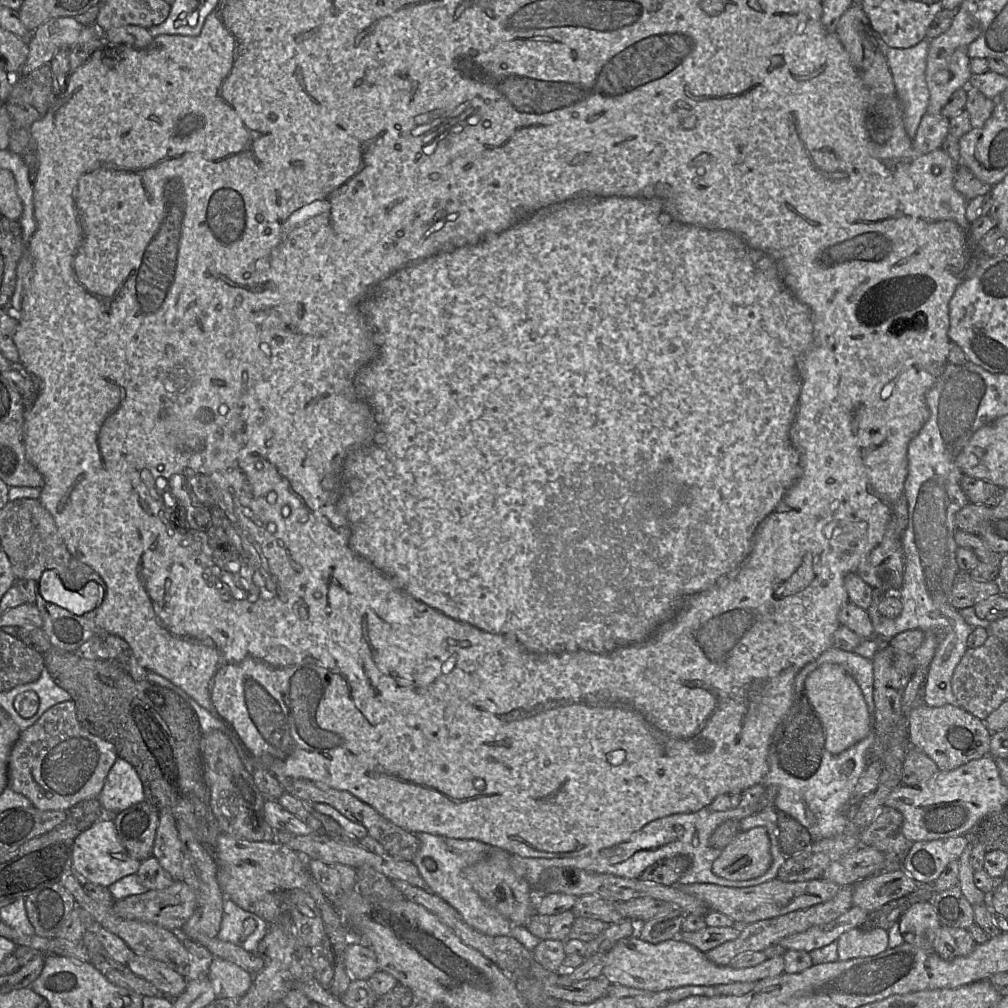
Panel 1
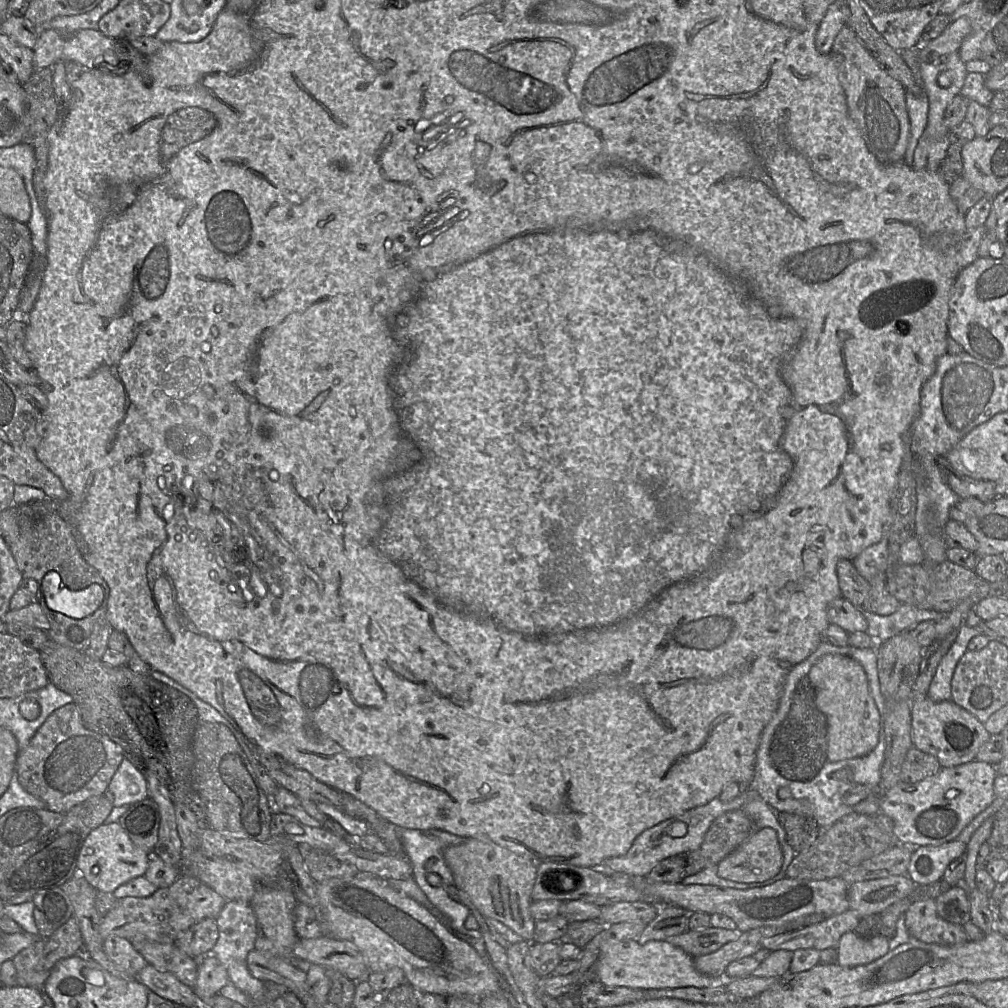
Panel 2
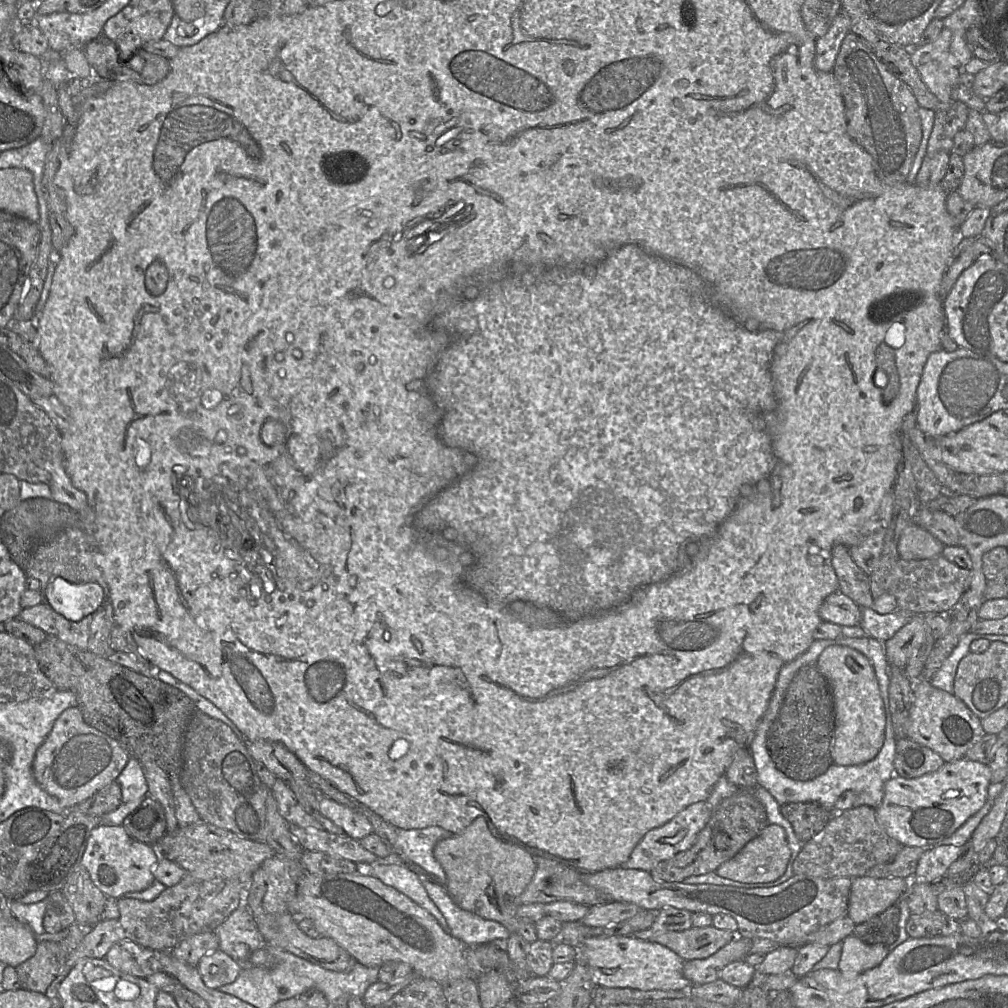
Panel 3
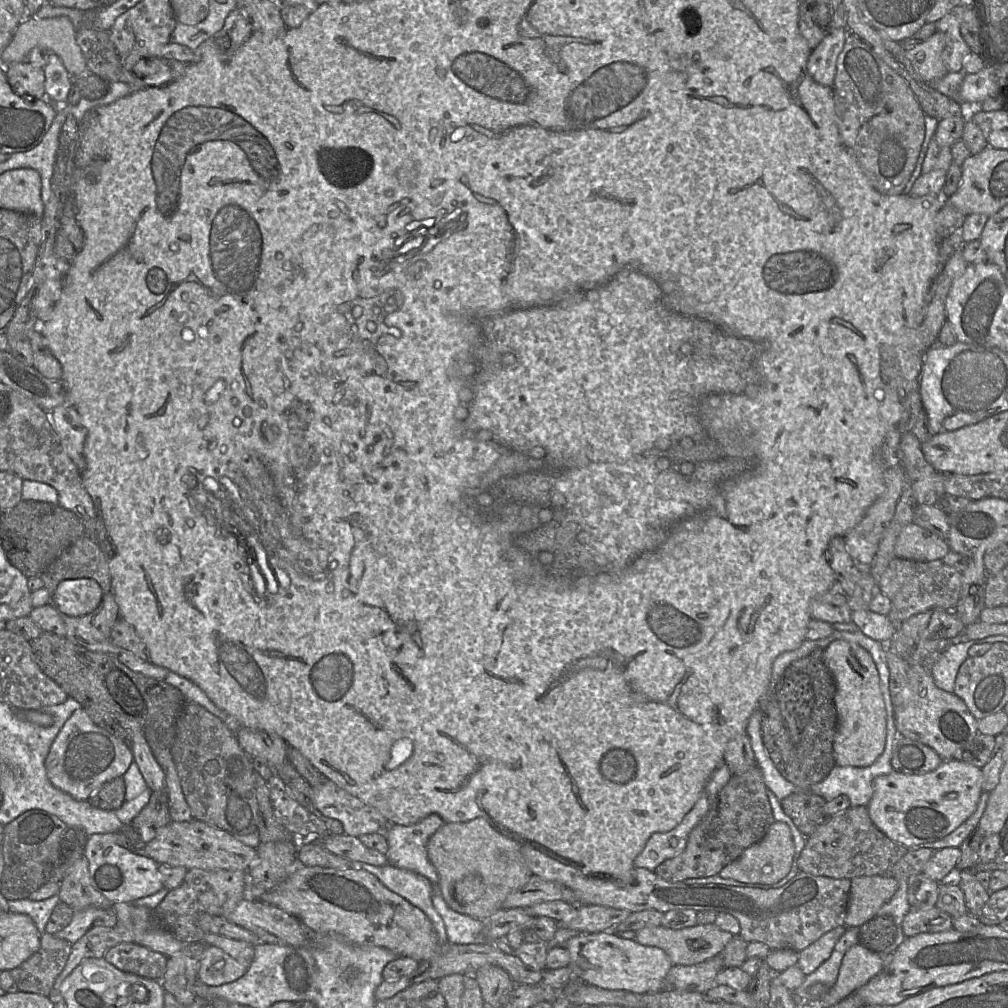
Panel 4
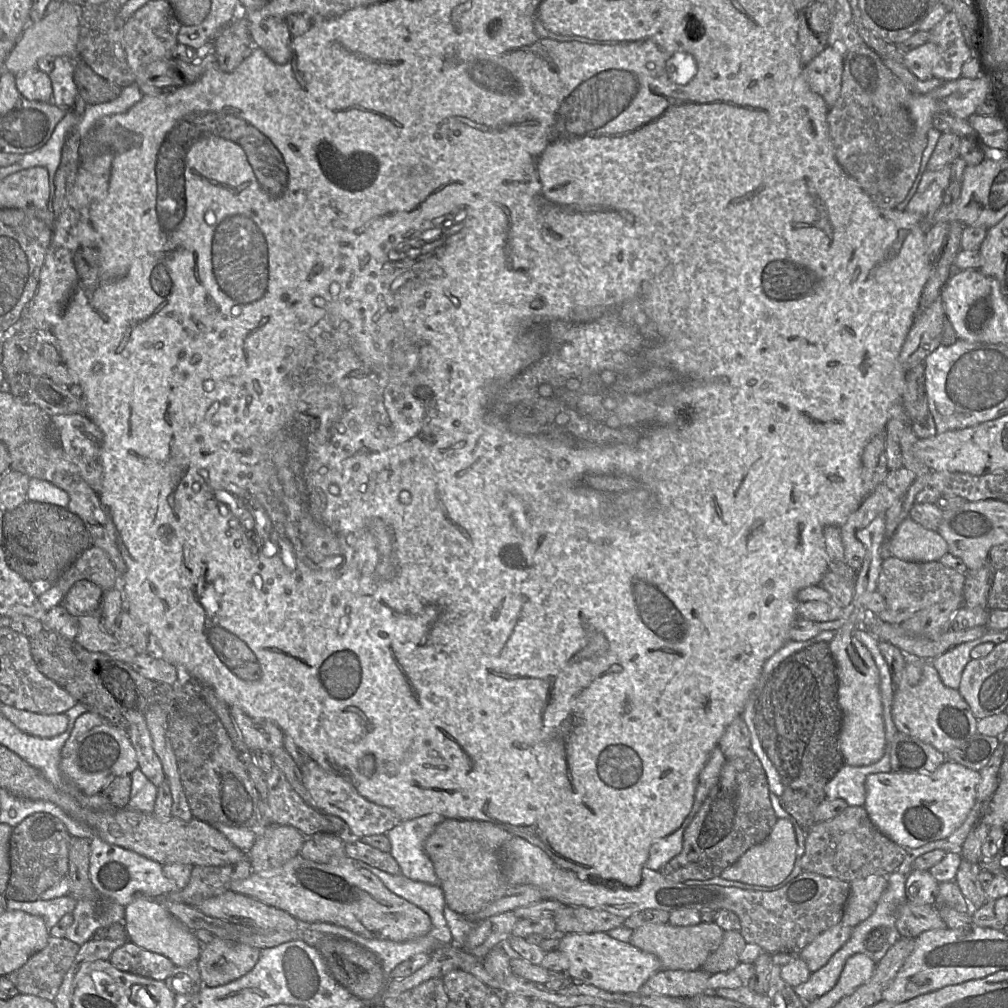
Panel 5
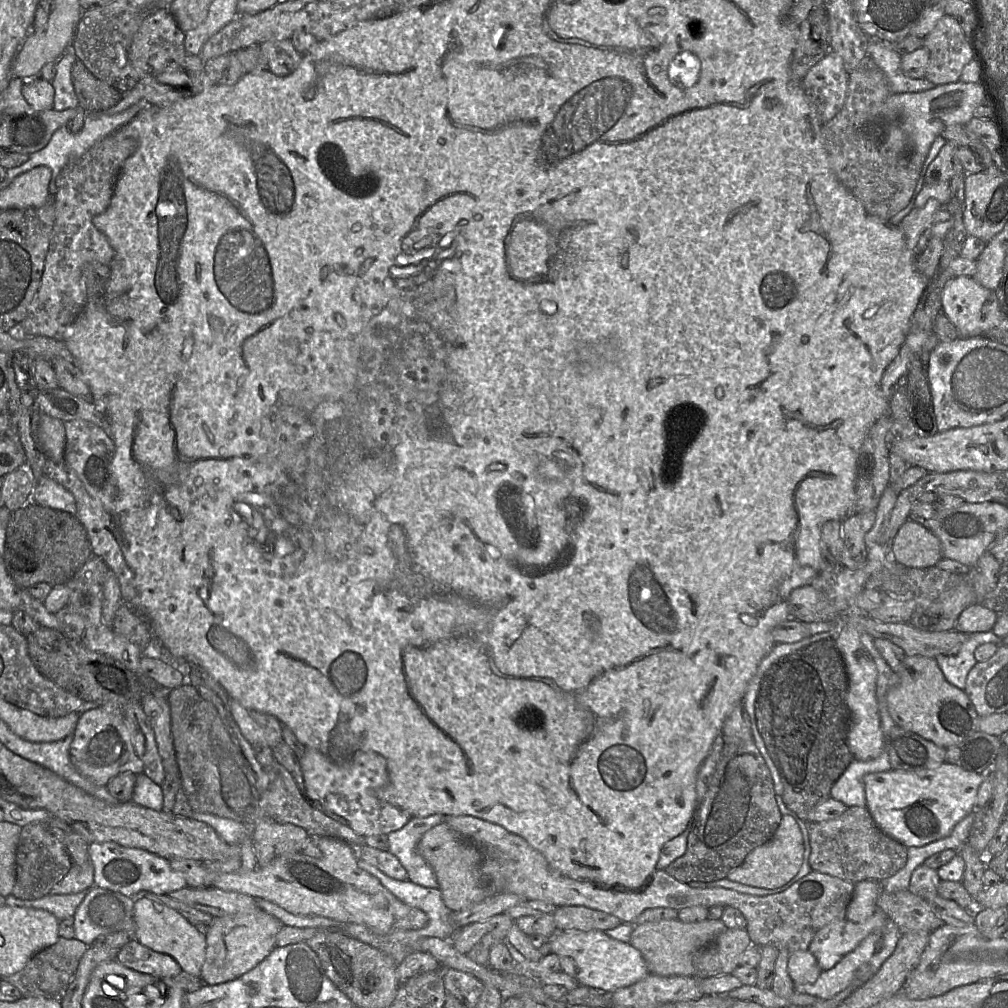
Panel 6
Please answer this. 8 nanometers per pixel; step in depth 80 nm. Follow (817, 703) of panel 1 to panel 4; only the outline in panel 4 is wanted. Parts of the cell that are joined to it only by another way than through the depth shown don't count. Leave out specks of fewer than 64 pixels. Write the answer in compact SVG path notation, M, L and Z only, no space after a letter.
M844 640L832 642L824 649L823 658L836 685L837 731L833 745L836 765L870 766L882 754L886 742L886 711L876 664L867 650Z

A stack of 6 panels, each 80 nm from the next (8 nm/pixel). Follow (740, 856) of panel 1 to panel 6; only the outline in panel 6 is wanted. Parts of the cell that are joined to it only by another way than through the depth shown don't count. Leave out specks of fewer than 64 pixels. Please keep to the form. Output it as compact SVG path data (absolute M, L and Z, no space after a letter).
M784 815L771 839L752 850L740 866L727 874L726 879L757 888L779 888L799 872L803 855L804 844L800 829L791 816Z

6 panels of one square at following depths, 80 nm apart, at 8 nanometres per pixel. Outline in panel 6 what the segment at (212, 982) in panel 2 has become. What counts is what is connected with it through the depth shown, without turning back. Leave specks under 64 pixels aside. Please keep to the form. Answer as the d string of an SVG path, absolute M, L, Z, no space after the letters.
M259 907L214 917L207 926L205 960L200 974L203 984L224 983L250 971L276 947L276 936L282 927L279 919Z

